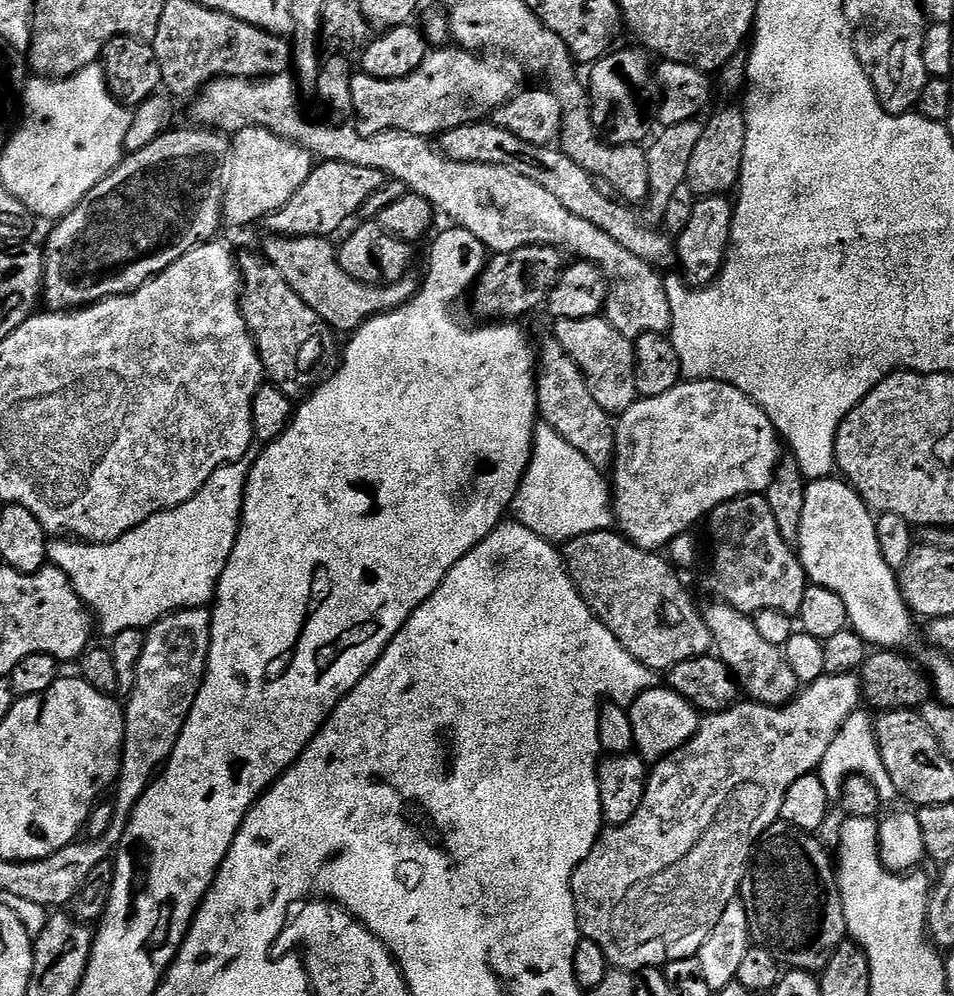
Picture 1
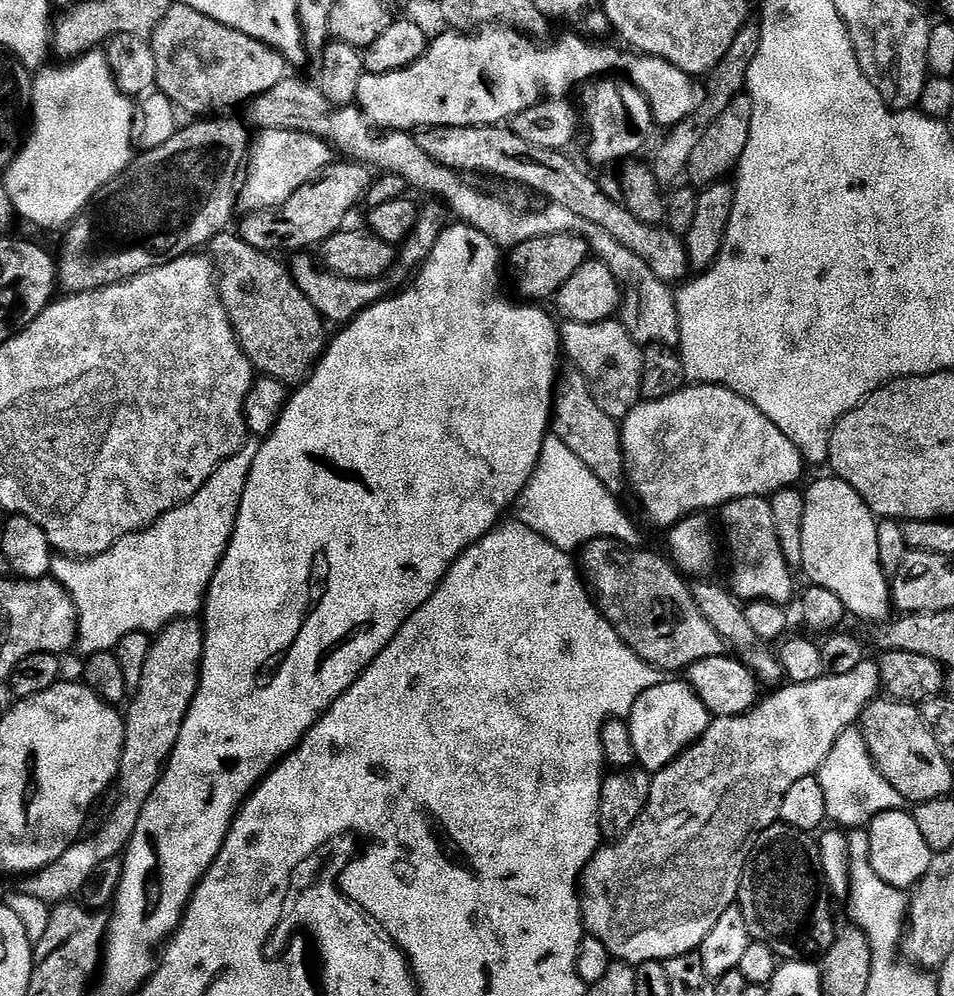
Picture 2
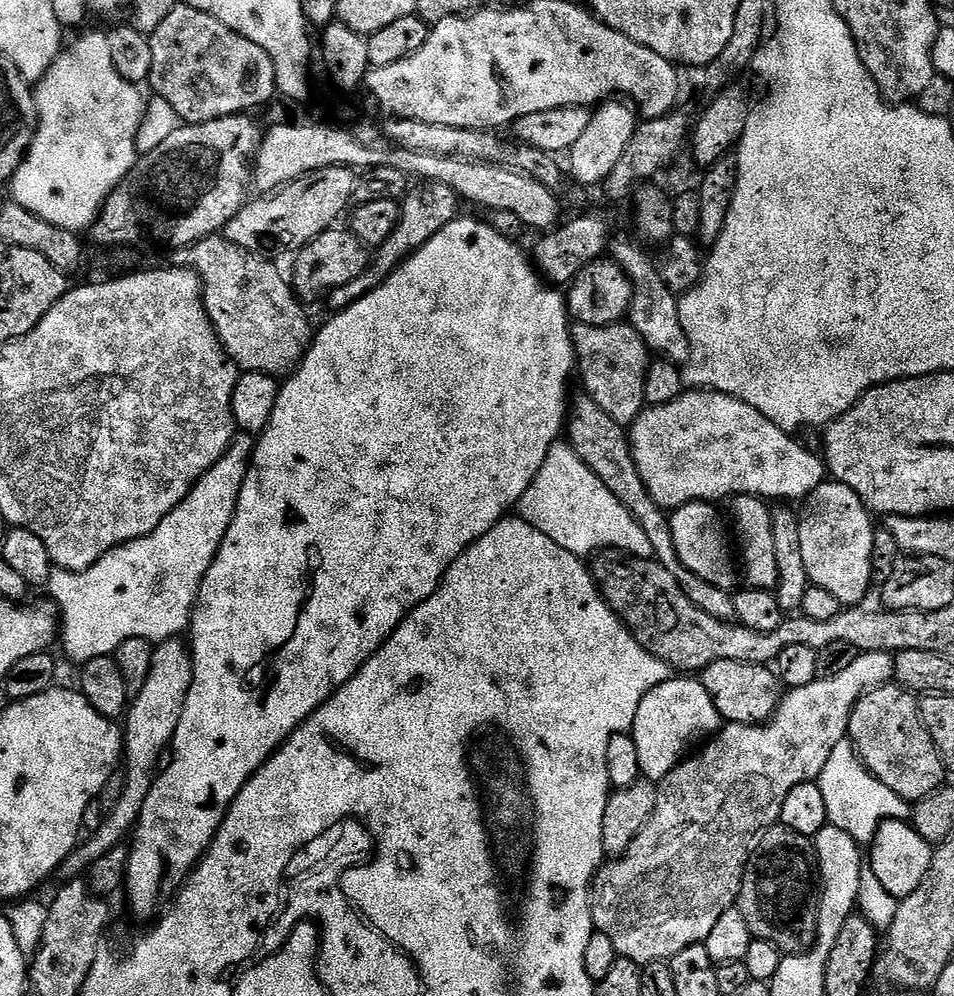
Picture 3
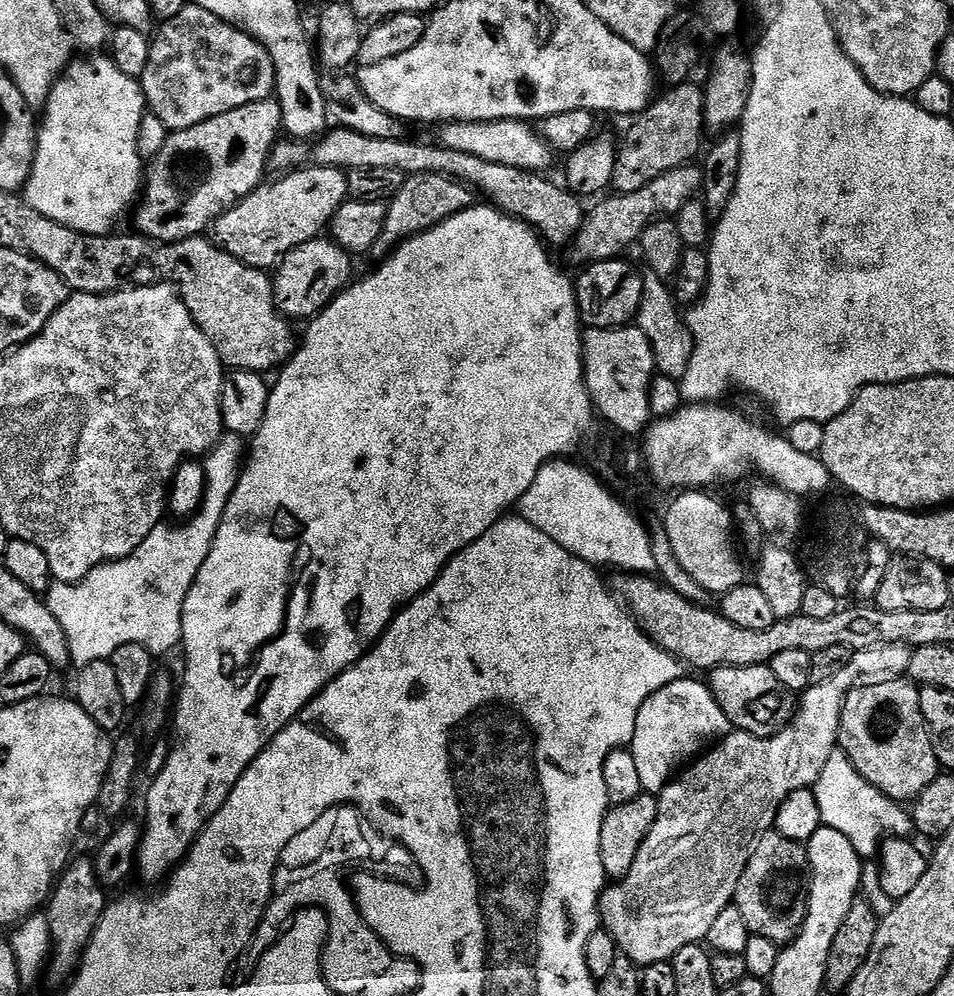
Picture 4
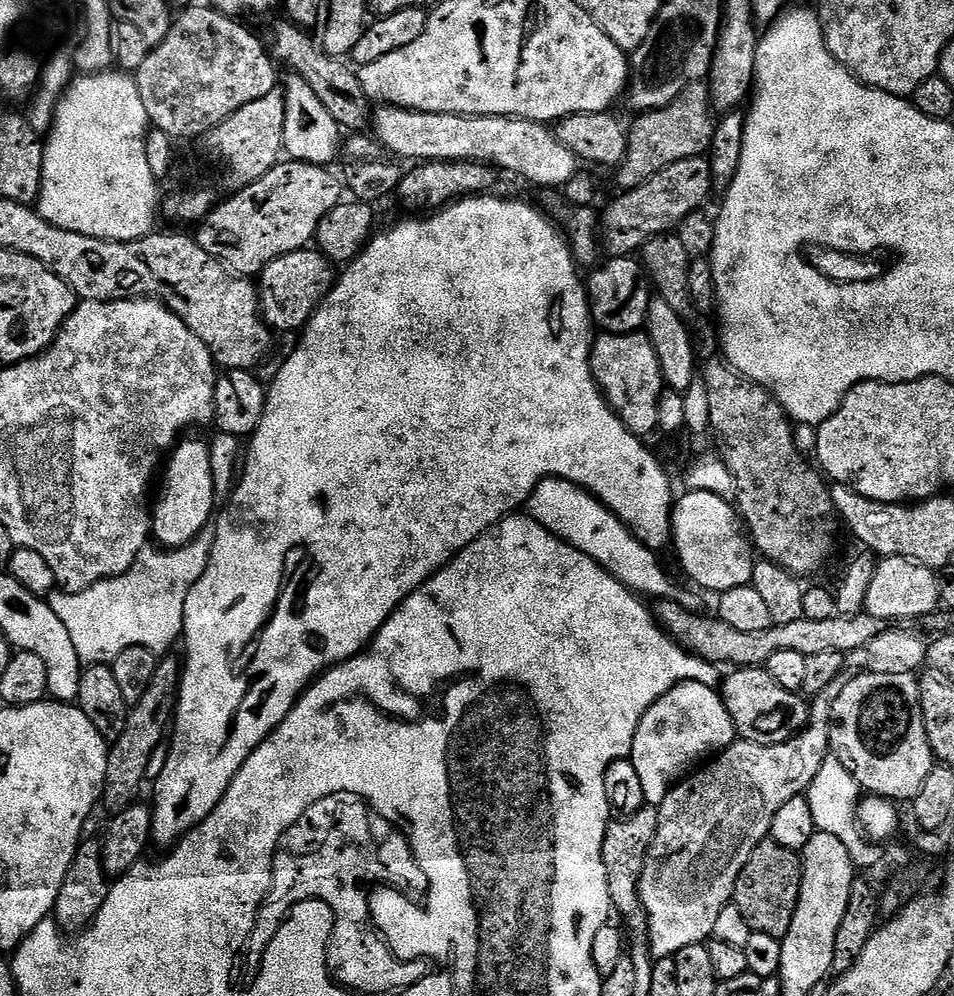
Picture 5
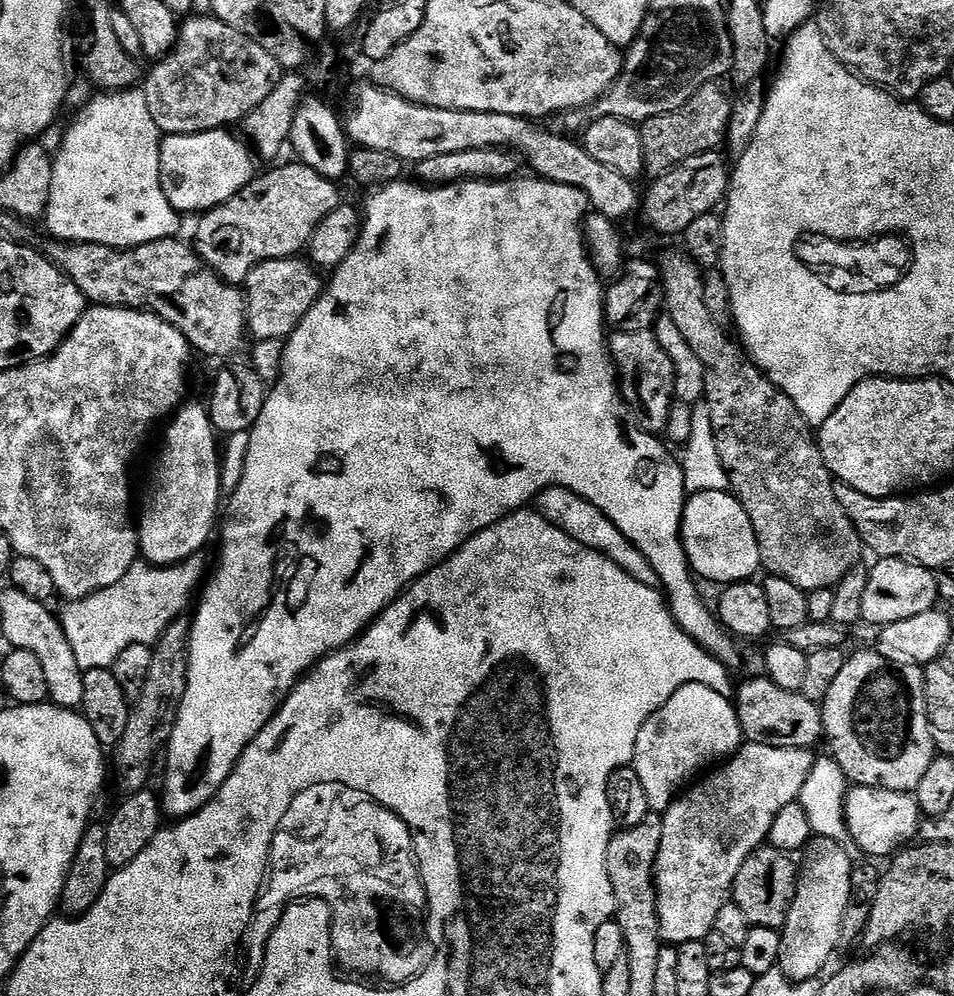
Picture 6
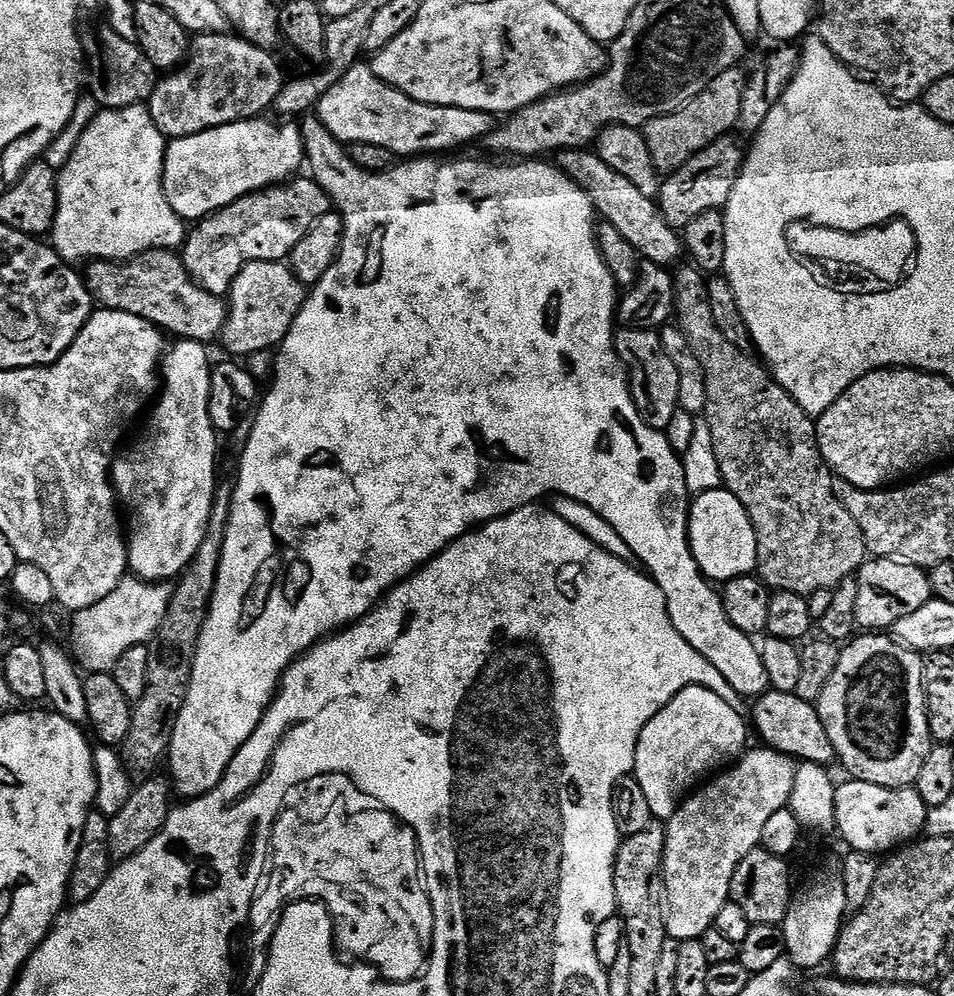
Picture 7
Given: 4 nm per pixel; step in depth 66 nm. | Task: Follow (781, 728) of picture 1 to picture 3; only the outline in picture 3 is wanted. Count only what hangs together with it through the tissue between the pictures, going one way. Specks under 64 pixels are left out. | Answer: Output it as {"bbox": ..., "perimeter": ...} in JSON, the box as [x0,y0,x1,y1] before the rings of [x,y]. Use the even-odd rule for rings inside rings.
{"bbox":[592,652,895,966],"perimeter":[[[861,652],[842,674],[822,676],[810,686],[791,689],[767,724],[725,723],[703,745],[704,752],[697,751],[681,760],[673,772],[659,781],[656,809],[650,814],[650,822],[642,826],[642,834],[630,842],[630,850],[624,856],[609,859],[592,880],[592,922],[595,931],[614,942],[617,957],[643,966],[671,961],[686,946],[703,944],[718,918],[739,901],[744,871],[760,837],[780,824],[786,794],[794,786],[819,781],[822,766],[826,766],[834,746],[848,735],[854,706],[866,694],[893,683],[895,674],[893,653]]]}

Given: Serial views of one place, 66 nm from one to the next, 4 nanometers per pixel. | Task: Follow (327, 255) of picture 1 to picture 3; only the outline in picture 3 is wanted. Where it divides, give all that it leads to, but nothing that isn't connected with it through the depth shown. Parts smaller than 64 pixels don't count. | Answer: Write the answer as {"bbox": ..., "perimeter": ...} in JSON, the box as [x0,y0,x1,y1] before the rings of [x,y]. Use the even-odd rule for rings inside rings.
{"bbox":[326,180,461,310],"perimeter":[[[430,180],[409,187],[408,195],[400,204],[398,226],[394,226],[394,234],[390,234],[388,241],[381,248],[375,249],[374,259],[370,264],[371,270],[366,270],[361,276],[354,278],[354,282],[346,282],[346,286],[334,288],[327,293],[326,301],[328,300],[332,310],[348,308],[354,302],[358,302],[358,298],[370,294],[370,290],[382,286],[382,282],[386,282],[395,274],[397,266],[411,258],[419,248],[426,246],[426,242],[430,242],[430,238],[434,238],[438,230],[450,226],[450,222],[454,222],[461,215],[460,207],[460,195],[442,182]]]}

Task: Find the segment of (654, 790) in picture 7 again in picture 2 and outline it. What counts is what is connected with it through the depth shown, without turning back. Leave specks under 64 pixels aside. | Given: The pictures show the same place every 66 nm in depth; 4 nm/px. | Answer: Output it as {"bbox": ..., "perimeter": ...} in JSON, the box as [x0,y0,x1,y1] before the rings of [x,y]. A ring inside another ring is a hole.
{"bbox":[626,678,714,774],"perimeter":[[[668,678],[645,690],[638,698],[638,702],[634,702],[632,713],[626,719],[630,739],[634,741],[636,764],[643,771],[655,774],[661,772],[666,766],[670,766],[670,762],[674,762],[674,758],[682,755],[695,740],[700,740],[702,734],[706,734],[708,725],[712,723],[714,717],[706,710],[706,706],[702,706],[702,698],[698,698],[698,694],[694,694],[694,690],[687,682],[680,678]]]}

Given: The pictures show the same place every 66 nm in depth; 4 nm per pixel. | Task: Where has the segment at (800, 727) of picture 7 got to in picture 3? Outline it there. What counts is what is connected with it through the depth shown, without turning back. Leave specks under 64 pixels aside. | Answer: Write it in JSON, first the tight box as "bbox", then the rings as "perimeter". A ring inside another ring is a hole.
{"bbox":[702,662,782,724],"perimeter":[[[714,662],[702,673],[706,694],[714,702],[721,721],[730,724],[767,724],[782,699],[780,677],[771,667],[746,662]]]}

